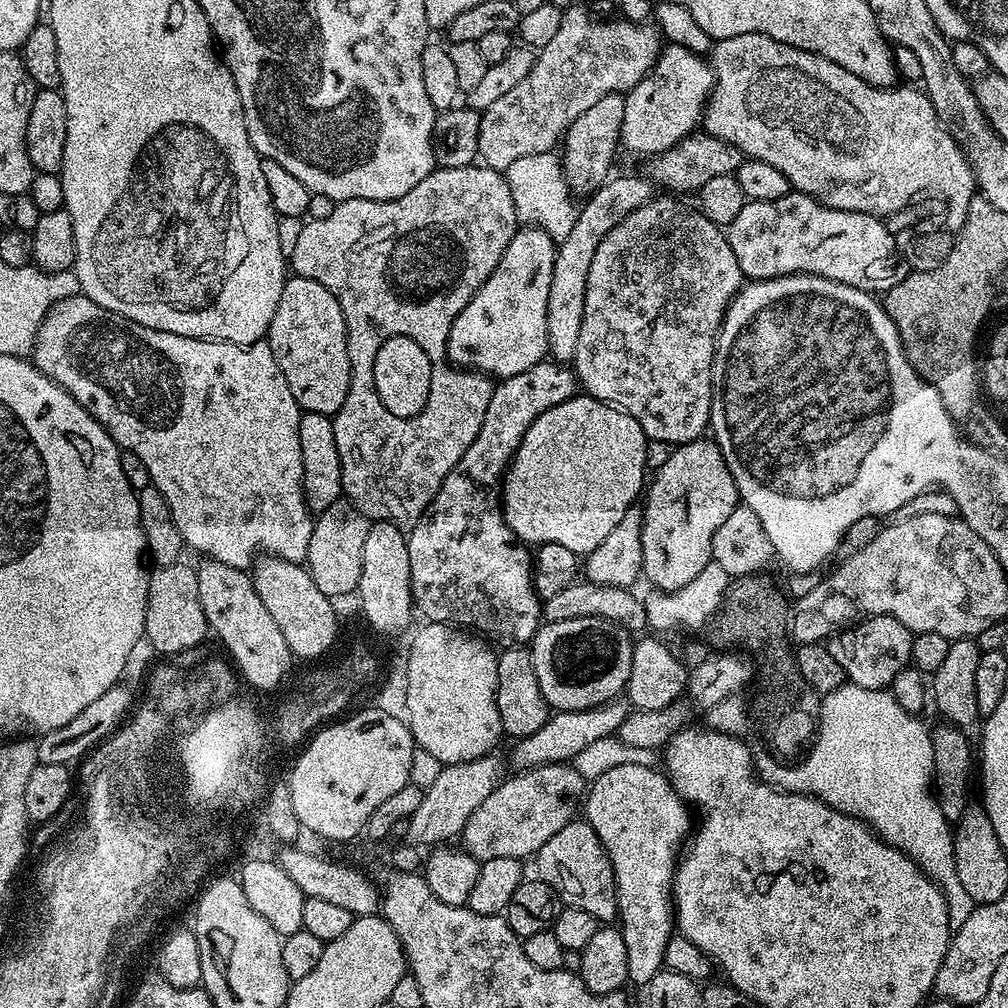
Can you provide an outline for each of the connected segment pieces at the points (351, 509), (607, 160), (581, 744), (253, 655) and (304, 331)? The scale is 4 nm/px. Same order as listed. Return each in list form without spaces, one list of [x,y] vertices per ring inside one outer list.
[[[347,498],[334,501],[325,512],[319,513],[315,517],[310,534],[306,567],[314,578],[314,586],[318,586],[318,590],[322,590],[322,594],[326,594],[330,598],[337,598],[336,596],[348,596],[351,592],[353,595],[359,589],[362,574],[362,546],[366,546],[366,534],[369,527],[368,517],[362,515]]]
[[[611,92],[604,98],[598,98],[598,102],[594,102],[594,106],[588,107],[583,114],[578,114],[578,118],[574,118],[574,122],[565,130],[562,137],[562,163],[569,192],[591,194],[613,175],[616,148],[621,147],[622,114],[626,114],[624,96],[619,92]]]
[[[621,694],[612,700],[602,702],[586,710],[570,710],[549,715],[542,730],[534,730],[532,736],[522,736],[515,741],[516,749],[512,752],[513,769],[537,768],[543,764],[563,764],[575,761],[586,746],[598,742],[601,738],[619,733],[622,722],[626,722],[630,705],[627,695]]]
[[[201,559],[195,565],[198,578],[198,598],[202,598],[202,610],[208,619],[208,627],[224,643],[226,651],[237,664],[239,675],[253,689],[276,688],[284,680],[288,667],[294,663],[294,657],[278,630],[278,622],[270,618],[251,575],[245,569],[231,568],[217,560]]]
[[[289,275],[282,286],[282,298],[278,298],[278,310],[274,310],[274,318],[268,327],[266,337],[270,350],[274,350],[274,358],[278,366],[282,366],[282,374],[286,374],[286,382],[290,382],[290,394],[305,412],[317,412],[333,417],[336,411],[346,402],[346,394],[350,390],[350,354],[346,346],[346,322],[342,314],[342,306],[338,306],[338,298],[322,286],[322,282],[314,282],[314,278],[302,278]]]

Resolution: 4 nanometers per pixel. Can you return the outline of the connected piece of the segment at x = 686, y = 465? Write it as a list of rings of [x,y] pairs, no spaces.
[[[701,438],[673,447],[666,464],[651,477],[643,500],[643,579],[648,579],[653,589],[678,591],[702,575],[712,560],[714,530],[726,522],[740,500],[740,491],[716,441]]]

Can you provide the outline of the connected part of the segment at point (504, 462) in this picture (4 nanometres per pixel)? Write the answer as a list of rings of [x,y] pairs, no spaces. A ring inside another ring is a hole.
[[[551,358],[540,360],[534,366],[530,366],[530,370],[522,370],[522,374],[503,377],[503,379],[493,387],[490,406],[486,406],[486,418],[482,418],[482,430],[478,430],[478,438],[474,438],[474,442],[470,442],[470,450],[466,450],[466,454],[462,454],[458,466],[454,466],[454,470],[450,470],[450,474],[446,474],[446,482],[442,482],[438,494],[434,494],[434,502],[430,502],[430,506],[424,512],[424,517],[422,517],[417,524],[412,525],[410,531],[407,533],[408,553],[410,554],[412,598],[419,615],[421,612],[421,614],[425,616],[423,618],[425,621],[433,624],[447,624],[461,630],[471,630],[473,633],[487,638],[493,645],[500,644],[499,646],[524,646],[536,635],[542,623],[542,600],[536,591],[536,585],[532,582],[534,556],[523,543],[517,541],[516,536],[510,530],[510,526],[504,520],[502,481],[504,473],[507,472],[508,466],[511,464],[512,458],[515,456],[518,446],[526,434],[526,430],[530,430],[532,423],[537,420],[543,412],[550,410],[554,406],[558,406],[562,402],[566,402],[571,396],[577,395],[577,392],[578,381],[575,371],[573,371],[567,363],[557,363]]]

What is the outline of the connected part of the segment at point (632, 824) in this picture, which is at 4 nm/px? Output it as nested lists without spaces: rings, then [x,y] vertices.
[[[619,764],[614,766],[614,770],[606,770],[606,774],[591,781],[582,812],[588,824],[594,826],[594,834],[598,834],[614,870],[616,897],[620,907],[618,927],[626,938],[628,979],[633,985],[647,986],[656,977],[656,973],[661,971],[666,942],[674,935],[672,881],[676,879],[678,857],[690,832],[689,805],[676,793],[672,781],[663,771],[637,764]]]

